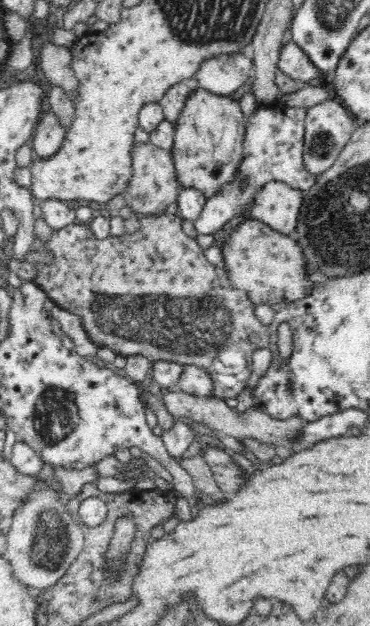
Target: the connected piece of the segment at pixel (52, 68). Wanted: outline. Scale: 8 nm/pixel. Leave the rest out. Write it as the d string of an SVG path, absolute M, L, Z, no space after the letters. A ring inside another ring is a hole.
M44 43L40 48L37 60L41 60L42 70L53 86L63 88L71 99L78 96L80 81L72 70L72 52L70 49L55 46L53 43ZM58 54L60 54L60 62L52 62L52 58L54 56L58 58Z

